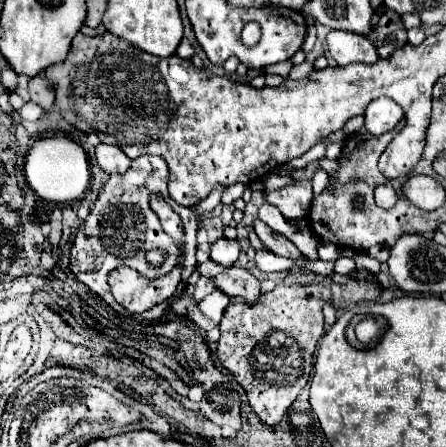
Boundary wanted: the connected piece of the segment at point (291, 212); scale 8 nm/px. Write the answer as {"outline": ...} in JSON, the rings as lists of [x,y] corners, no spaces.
{"outline":[[[296,179],[290,185],[276,189],[272,193],[264,195],[268,203],[276,205],[286,219],[298,219],[306,217],[308,203],[312,201],[312,181],[310,179]]]}

